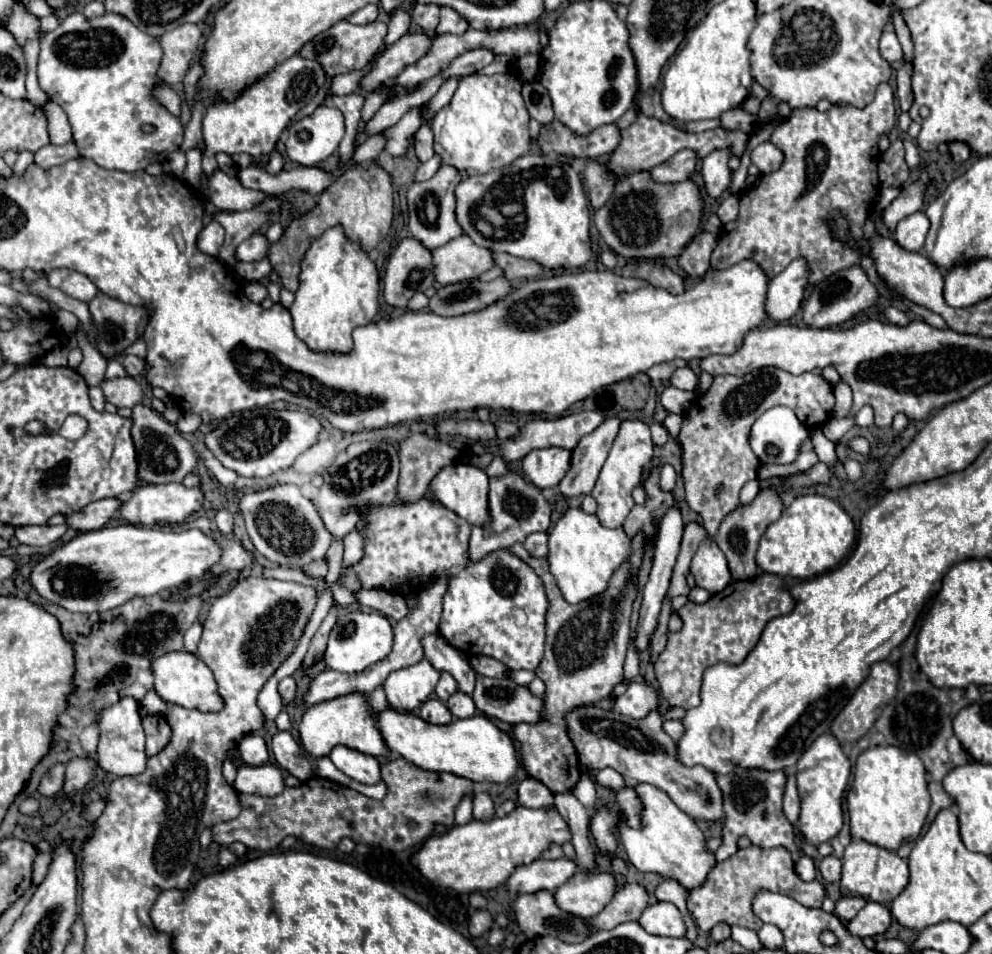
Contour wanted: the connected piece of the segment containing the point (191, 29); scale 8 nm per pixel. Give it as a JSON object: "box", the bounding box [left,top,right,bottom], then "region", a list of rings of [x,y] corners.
{"box":[159,25,203,87],"region":[[[179,25],[175,31],[165,33],[159,43],[163,49],[163,59],[159,67],[159,79],[171,87],[179,87],[183,83],[185,73],[189,71],[189,63],[199,47],[203,31],[199,25]]]}

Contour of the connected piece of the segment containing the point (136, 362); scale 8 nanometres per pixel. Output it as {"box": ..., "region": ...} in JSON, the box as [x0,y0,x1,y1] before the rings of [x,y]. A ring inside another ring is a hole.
{"box":[123,355,145,377],"region":[[[125,355],[123,367],[127,369],[127,375],[135,377],[135,375],[139,375],[145,369],[145,361],[141,357],[137,357],[137,355]]]}

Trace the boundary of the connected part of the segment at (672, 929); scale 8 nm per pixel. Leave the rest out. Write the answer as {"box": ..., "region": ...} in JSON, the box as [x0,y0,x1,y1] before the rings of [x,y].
{"box":[639,901,687,937],"region":[[[657,901],[647,905],[643,915],[639,917],[639,925],[653,935],[671,935],[671,937],[685,937],[687,925],[683,921],[681,911],[667,901]]]}

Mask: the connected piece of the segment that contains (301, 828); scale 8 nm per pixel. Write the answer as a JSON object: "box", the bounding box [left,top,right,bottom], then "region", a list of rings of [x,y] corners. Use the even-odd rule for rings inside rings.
{"box":[211,757,473,851],"region":[[[401,757],[383,767],[383,781],[387,783],[387,795],[383,801],[369,799],[323,777],[311,777],[297,787],[285,787],[283,793],[275,797],[239,793],[239,817],[211,827],[213,841],[219,845],[241,841],[249,849],[271,851],[285,839],[285,835],[293,835],[323,849],[333,849],[339,839],[349,837],[355,843],[403,851],[433,835],[437,825],[451,827],[459,801],[473,797],[473,783],[469,779],[453,773],[423,771]]]}

